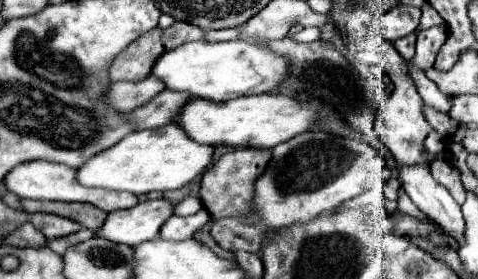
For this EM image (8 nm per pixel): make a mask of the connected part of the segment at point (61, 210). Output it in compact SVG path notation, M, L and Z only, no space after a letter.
M21 199L21 207L29 213L53 213L61 217L69 217L83 227L97 231L105 219L105 211L89 205L89 203L61 203L61 201L35 201L35 199Z

